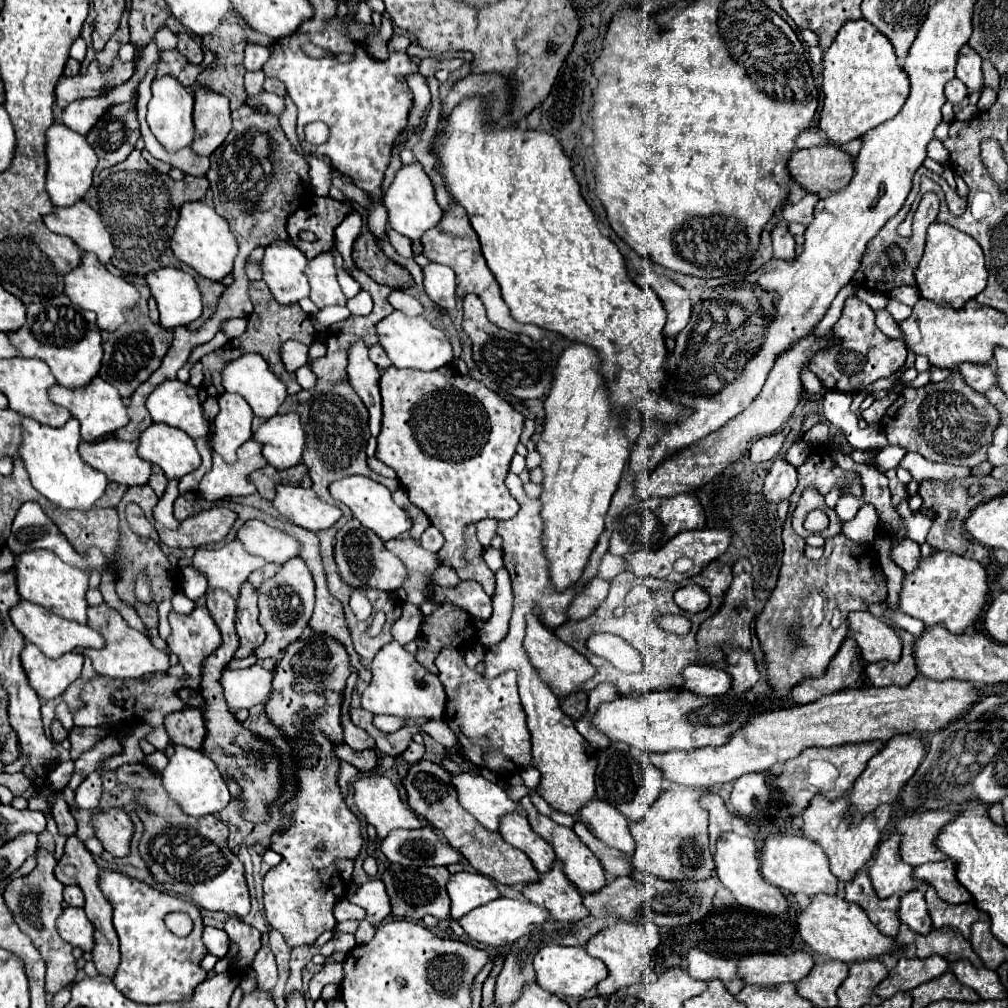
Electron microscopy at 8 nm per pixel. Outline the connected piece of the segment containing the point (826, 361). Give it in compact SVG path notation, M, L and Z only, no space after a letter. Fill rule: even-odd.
M849 297L845 301L845 309L841 319L833 325L833 333L843 341L841 347L829 353L817 353L811 361L811 371L823 381L829 391L841 393L857 393L867 389L877 379L889 377L899 371L907 359L907 345L899 339L889 339L875 325L875 311L859 301L857 297Z

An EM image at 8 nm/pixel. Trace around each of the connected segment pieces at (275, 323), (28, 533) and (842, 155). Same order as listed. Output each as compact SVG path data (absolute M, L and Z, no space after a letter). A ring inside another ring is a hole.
M251 281L249 283L249 295L251 295L251 301L255 305L255 311L247 319L247 331L241 337L229 339L221 349L217 349L217 351L201 357L201 365L203 365L203 373L205 373L203 387L207 389L209 397L223 395L225 393L225 387L221 383L223 367L227 367L227 363L231 363L233 359L239 359L241 355L257 351L269 363L271 371L287 385L287 391L291 395L299 393L301 385L295 383L295 375L285 369L285 365L281 361L281 355L279 355L279 349L289 339L295 339L295 341L301 341L301 343L309 343L309 329L313 329L311 321L309 321L309 315L299 305L295 305L295 303L293 305L281 305L281 303L277 303L275 297L271 295L271 291L267 289L267 285L263 281Z
M25 503L25 505L19 509L19 513L17 513L15 521L13 521L13 531L11 531L11 537L7 539L7 545L9 545L9 549L11 549L11 553L13 553L15 557L21 555L23 551L51 549L51 551L57 553L65 563L71 563L71 565L75 565L75 567L79 567L79 569L83 569L83 571L97 569L97 567L101 567L101 565L105 563L101 551L95 549L95 547L93 547L91 551L87 551L85 555L75 553L75 549L69 545L69 541L67 541L65 535L59 531L59 527L43 513L43 509L39 507L39 503Z
M833 143L801 149L789 159L793 179L809 193L819 193L821 197L847 187L855 173L853 167L855 157Z

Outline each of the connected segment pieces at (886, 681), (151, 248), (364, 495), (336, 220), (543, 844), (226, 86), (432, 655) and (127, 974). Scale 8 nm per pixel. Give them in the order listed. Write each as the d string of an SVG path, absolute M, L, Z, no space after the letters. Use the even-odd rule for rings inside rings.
M895 629L899 639L903 641L903 655L901 661L897 663L889 663L889 661L879 661L873 665L865 667L865 673L871 681L871 685L875 687L889 687L889 685L909 685L913 681L913 677L917 675L917 667L915 667L915 657L913 657L913 643L915 637L911 633L907 633L905 629Z
M133 151L123 163L103 169L95 177L93 187L87 191L83 201L99 211L103 223L113 233L115 267L135 275L147 275L149 271L161 267L179 267L189 273L191 267L173 255L171 237L179 219L181 205L189 201L201 201L207 189L209 181L205 177L185 175L181 181L173 181L169 175L155 171L143 159L141 151Z
M355 475L355 477L345 477L345 479L339 479L335 483L329 485L329 491L333 495L333 499L345 503L353 515L361 521L363 527L371 529L375 535L379 535L383 541L389 541L389 539L395 539L403 533L407 533L411 529L411 517L407 515L407 511L403 511L399 505L395 505L395 501L391 499L391 491L369 479L369 477L361 477L361 475Z
M315 197L309 207L295 211L287 219L287 233L291 243L301 249L307 259L317 257L319 253L327 253L335 247L333 229L353 211L349 201L335 201L331 197ZM301 231L309 231L313 235L301 235Z
M511 813L501 821L499 831L501 831L501 837L509 845L521 849L533 861L539 875L547 873L551 869L551 865L555 861L555 851L541 835L535 835L527 817L523 817L519 813Z
M233 11L227 13L227 19L223 19L221 27L217 31L213 31L211 35L205 35L203 37L203 47L211 49L211 53L215 55L215 61L211 65L207 65L199 77L197 77L197 83L203 85L203 87L209 87L217 93L223 93L229 97L231 101L231 109L237 109L245 103L247 99L247 93L245 93L245 87L243 87L243 75L245 75L245 67L243 67L243 49L245 49L245 35L243 35L243 29L239 25L239 17Z
M439 605L429 617L423 619L421 635L419 635L419 651L417 661L429 669L431 673L437 673L435 659L439 651L447 643L463 643L469 641L469 635L475 631L471 629L471 617L463 609L455 609L451 605Z
M103 871L99 875L99 889L113 907L113 925L121 943L121 963L113 975L115 987L127 999L145 1005L189 1001L193 989L207 977L207 971L201 967L207 949L201 943L203 923L197 905L177 895L161 893L119 871ZM173 911L189 913L193 919L193 931L189 937L177 937L165 925L165 915Z

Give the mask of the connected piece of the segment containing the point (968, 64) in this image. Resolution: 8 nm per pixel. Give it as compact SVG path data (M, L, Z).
M961 47L959 57L957 57L957 77L967 85L969 93L977 91L983 83L983 73L981 73L981 57L975 49Z

